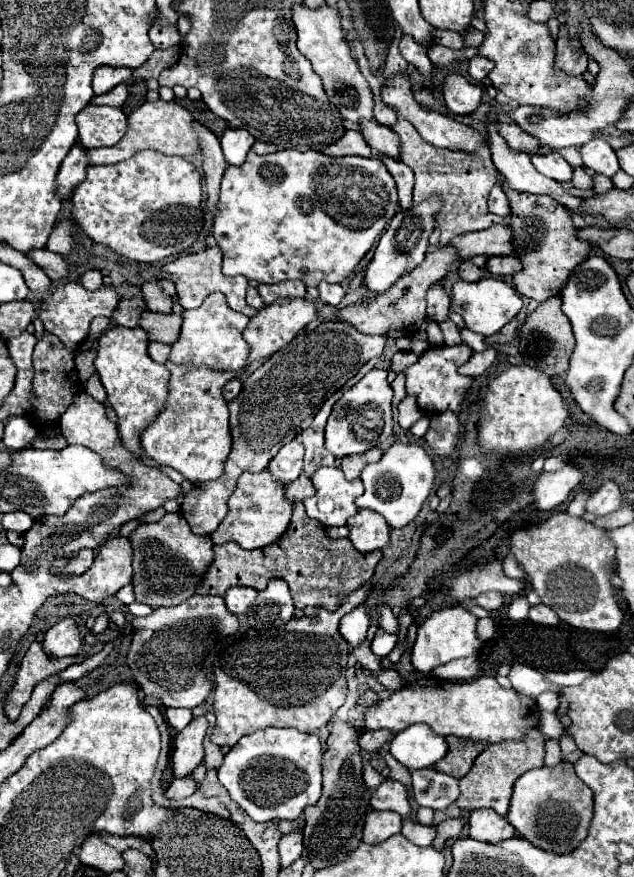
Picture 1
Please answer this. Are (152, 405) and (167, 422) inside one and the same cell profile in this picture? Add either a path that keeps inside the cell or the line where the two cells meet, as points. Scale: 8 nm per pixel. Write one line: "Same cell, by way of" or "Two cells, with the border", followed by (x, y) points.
Two cells, with the border (141, 434), (143, 430), (146, 430), (155, 422), (159, 414), (165, 409), (165, 404), (169, 397), (169, 383)

